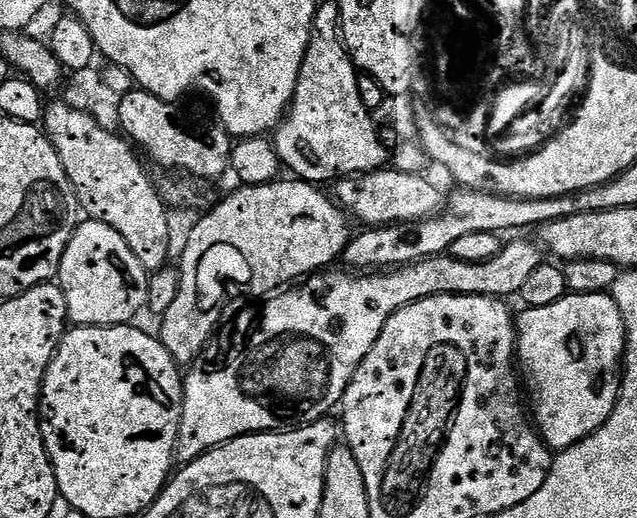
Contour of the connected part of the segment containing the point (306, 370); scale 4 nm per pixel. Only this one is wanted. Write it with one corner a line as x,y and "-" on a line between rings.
506,241
498,254
482,262
438,256
384,272
318,272
300,284
290,285
266,297
260,304
226,305
213,337
201,349
201,355
188,367
189,374
187,370
183,378
185,399
181,405
176,461
181,464
194,462
208,450
248,434
296,430
299,426
322,421
340,407
347,384
351,384
351,376
355,376
359,364
367,352
371,352
375,340
379,340
387,320
399,312
399,308
436,294
512,299
512,294
513,297
520,295
531,272
535,272
543,261
542,247
533,242

